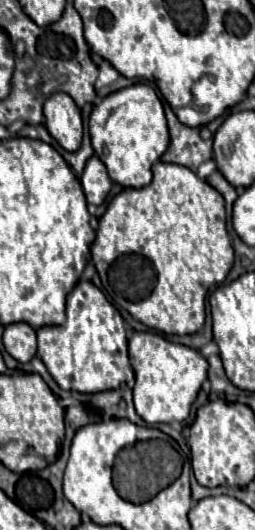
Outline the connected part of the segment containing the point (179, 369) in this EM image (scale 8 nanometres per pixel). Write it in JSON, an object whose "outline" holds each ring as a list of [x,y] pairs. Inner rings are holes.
{"outline":[[[135,332],[129,340],[129,358],[135,373],[133,402],[137,414],[149,424],[183,422],[191,412],[191,404],[195,402],[203,380],[207,378],[209,364],[199,350],[169,342],[155,332]]]}

